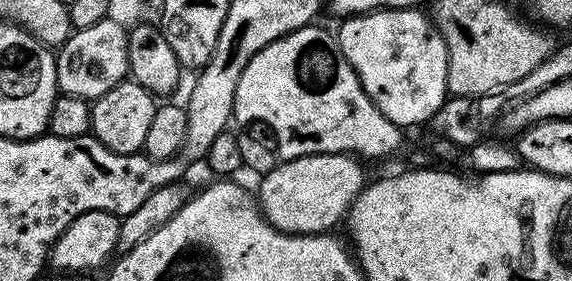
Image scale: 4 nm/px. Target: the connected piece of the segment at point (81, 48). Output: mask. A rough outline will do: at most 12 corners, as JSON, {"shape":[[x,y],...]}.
{"shape":[[128,28],[72,30],[55,55],[64,95],[100,99],[129,72]]}

